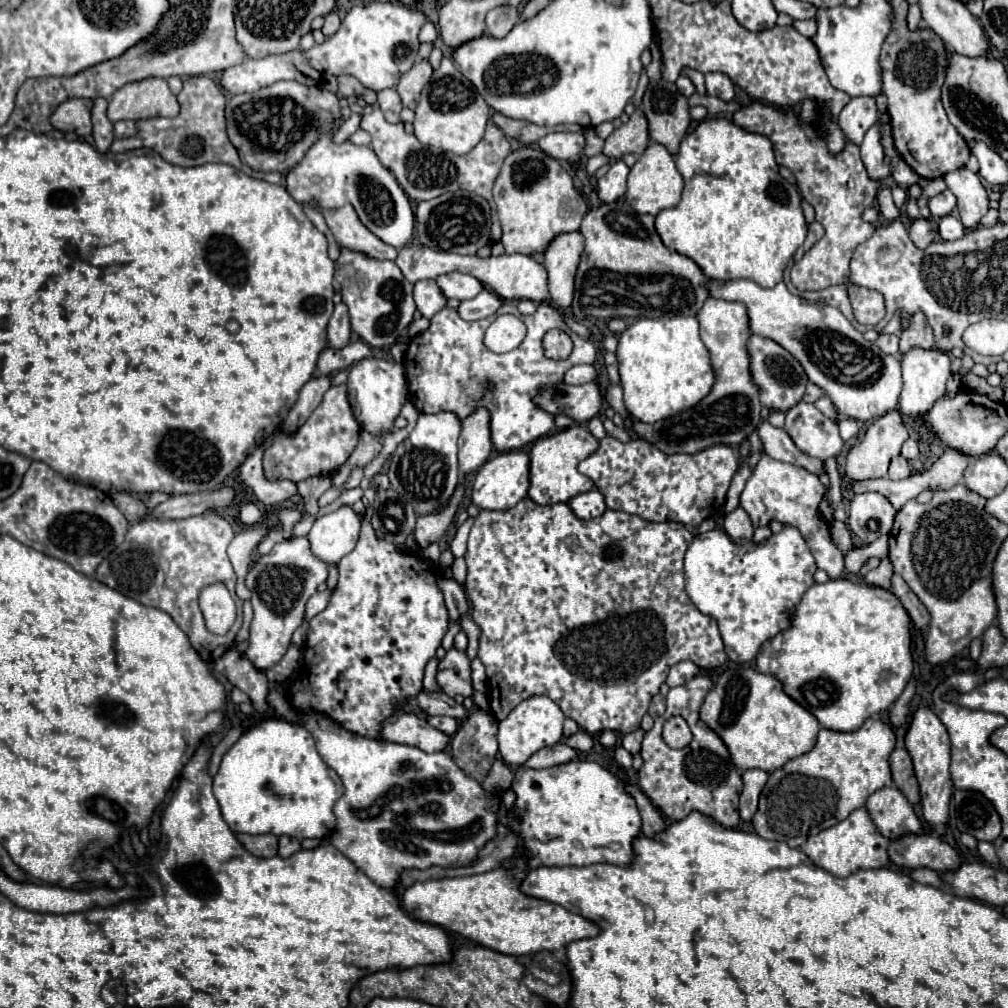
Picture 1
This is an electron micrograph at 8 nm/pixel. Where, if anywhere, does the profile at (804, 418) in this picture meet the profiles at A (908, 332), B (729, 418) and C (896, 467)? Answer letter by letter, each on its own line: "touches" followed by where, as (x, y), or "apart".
A: apart
B: apart
C: apart

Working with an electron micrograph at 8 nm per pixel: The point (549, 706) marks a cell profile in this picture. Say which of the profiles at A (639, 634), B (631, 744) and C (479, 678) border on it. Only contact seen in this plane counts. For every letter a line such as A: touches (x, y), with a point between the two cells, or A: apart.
A: touches (537, 695)
B: apart
C: apart

